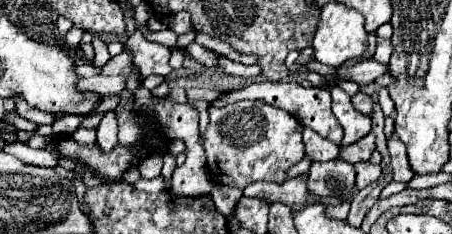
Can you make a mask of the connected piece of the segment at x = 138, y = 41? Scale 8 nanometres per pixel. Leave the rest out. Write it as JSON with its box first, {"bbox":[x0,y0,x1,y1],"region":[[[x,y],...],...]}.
{"bbox":[123,31,171,77],"region":[[[135,31],[133,37],[129,37],[129,41],[123,45],[123,49],[127,53],[131,53],[133,65],[139,67],[143,77],[153,75],[153,73],[167,77],[171,73],[171,67],[169,67],[171,51],[169,51],[169,47],[147,41],[139,31]]]}

